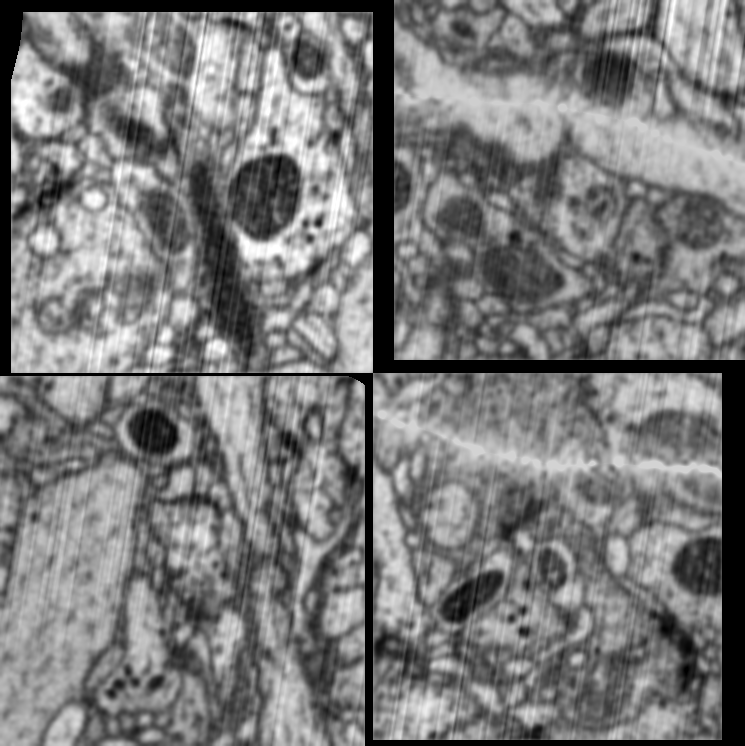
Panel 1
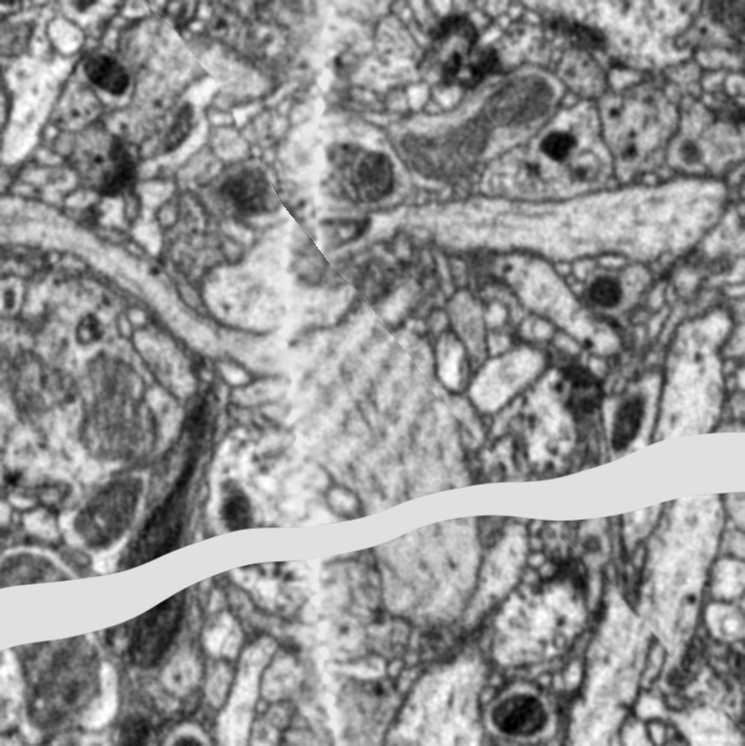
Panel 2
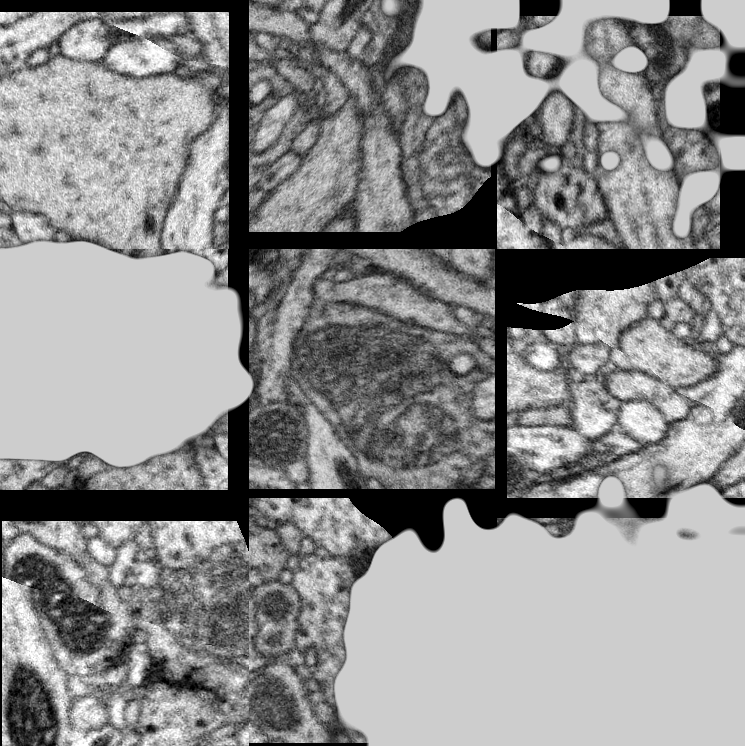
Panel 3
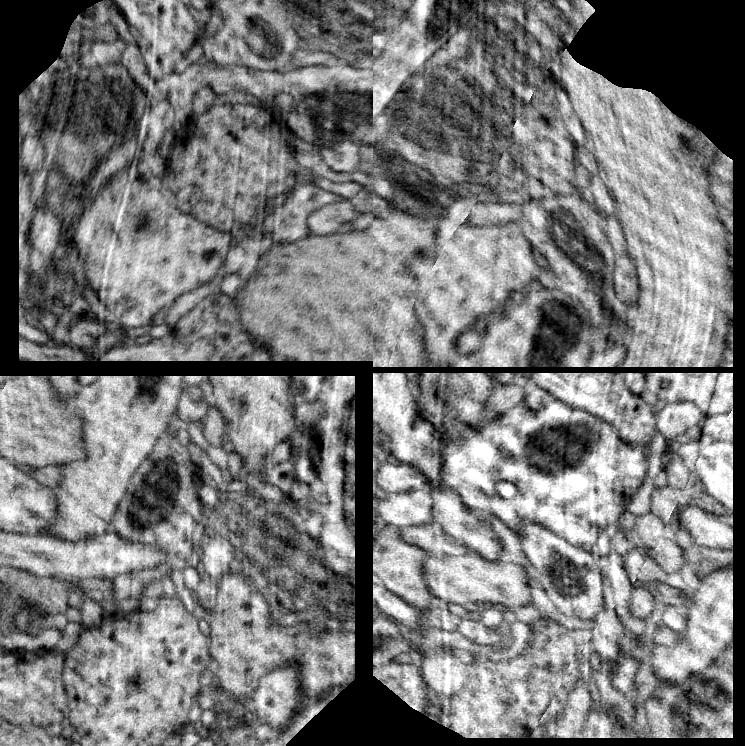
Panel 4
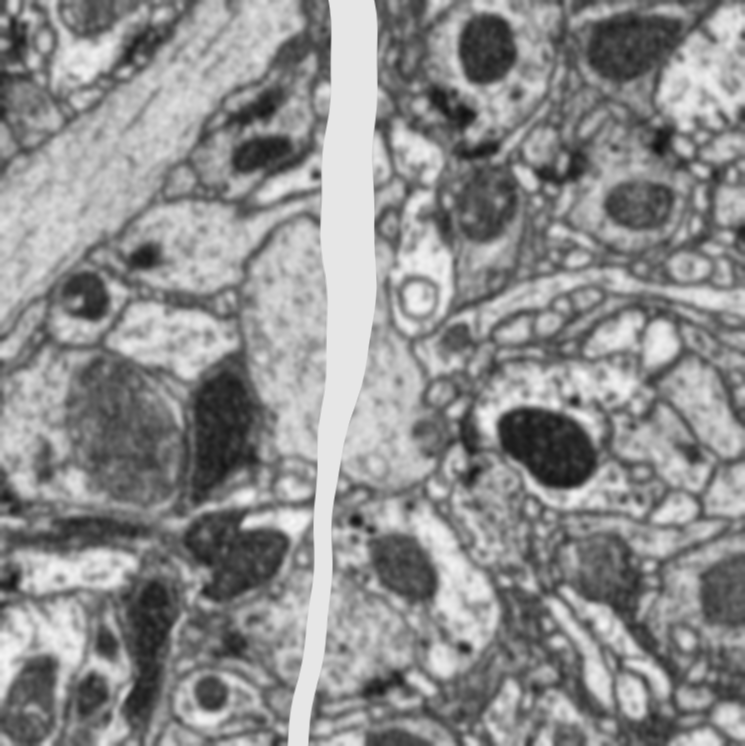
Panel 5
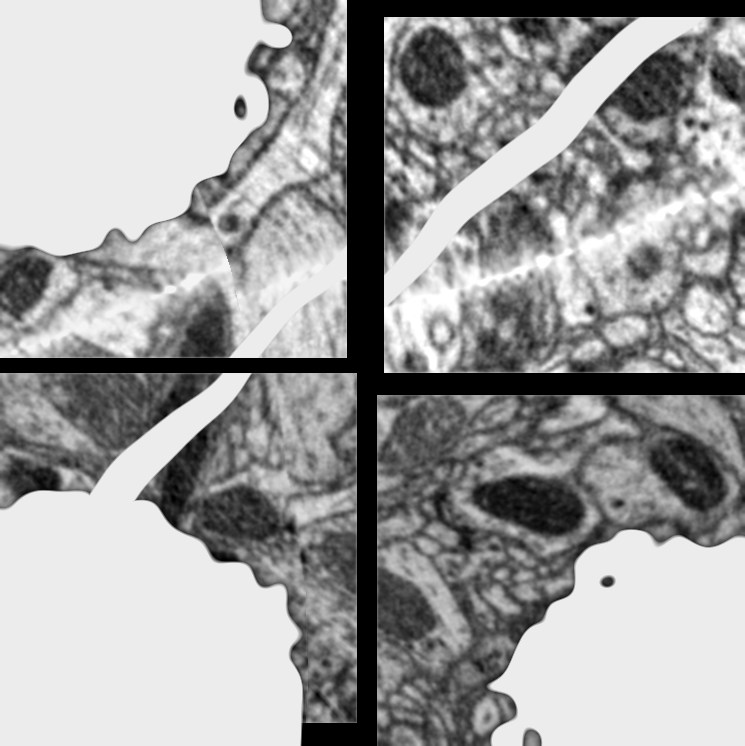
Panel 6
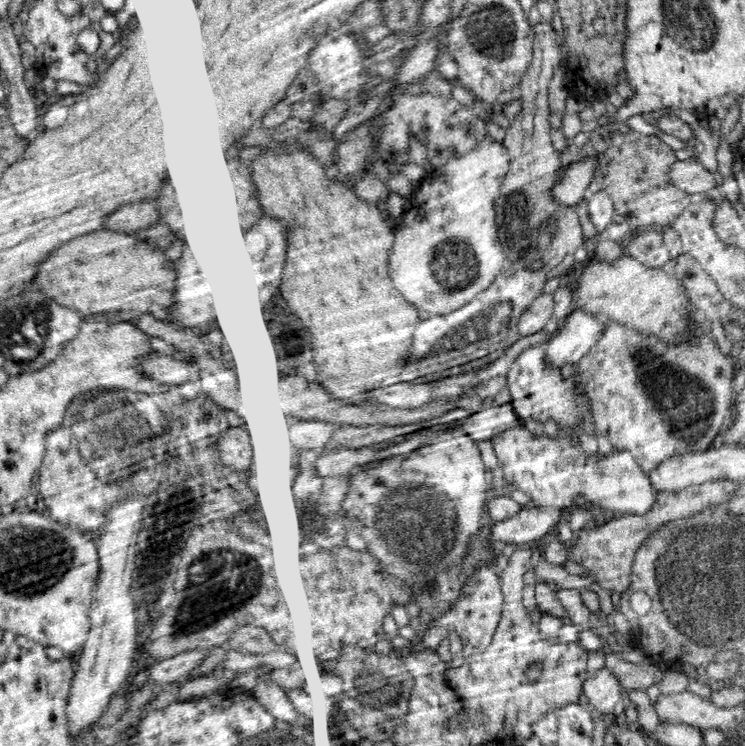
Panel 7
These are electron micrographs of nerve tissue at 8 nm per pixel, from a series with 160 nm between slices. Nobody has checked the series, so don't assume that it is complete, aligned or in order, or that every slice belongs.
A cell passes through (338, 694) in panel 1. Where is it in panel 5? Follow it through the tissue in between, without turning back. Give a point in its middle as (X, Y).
(692, 386)

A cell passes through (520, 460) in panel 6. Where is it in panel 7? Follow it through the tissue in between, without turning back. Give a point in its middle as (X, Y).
(538, 392)

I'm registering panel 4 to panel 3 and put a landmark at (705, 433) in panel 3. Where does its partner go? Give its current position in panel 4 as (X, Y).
(453, 524)

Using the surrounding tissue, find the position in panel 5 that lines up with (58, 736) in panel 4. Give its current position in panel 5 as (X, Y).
(564, 104)

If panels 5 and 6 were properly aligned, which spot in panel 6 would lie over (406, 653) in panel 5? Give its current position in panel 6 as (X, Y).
(409, 676)

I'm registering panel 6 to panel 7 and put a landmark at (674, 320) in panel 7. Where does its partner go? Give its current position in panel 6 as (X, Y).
(670, 401)

